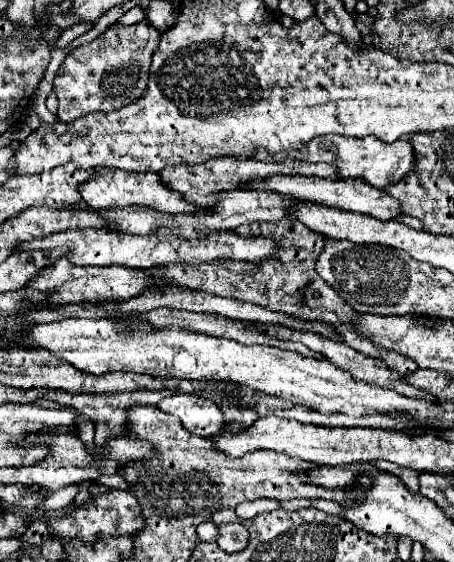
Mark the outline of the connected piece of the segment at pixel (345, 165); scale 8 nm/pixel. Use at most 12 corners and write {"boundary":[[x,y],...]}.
{"boundary":[[339,138],[329,162],[381,190],[413,170],[413,146]]}

